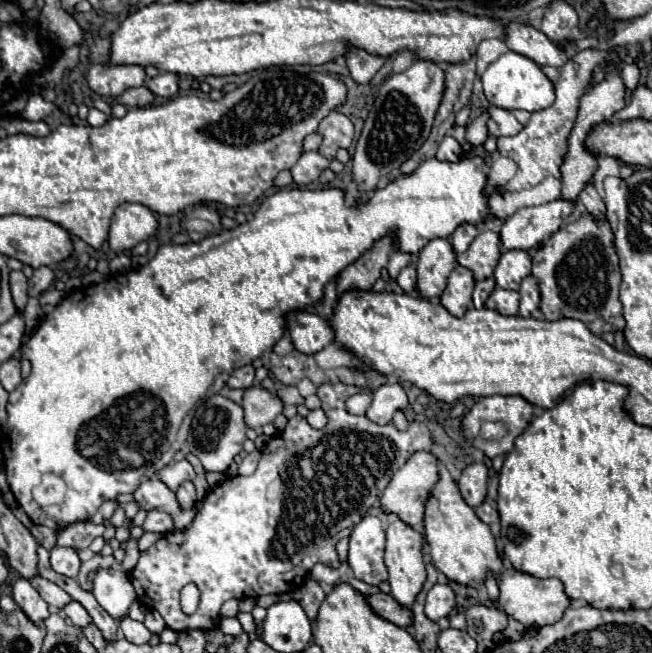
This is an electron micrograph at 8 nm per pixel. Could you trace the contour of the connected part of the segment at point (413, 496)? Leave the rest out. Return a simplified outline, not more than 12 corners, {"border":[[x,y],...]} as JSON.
{"border":[[415,452],[381,494],[383,512],[423,532],[437,458]]}

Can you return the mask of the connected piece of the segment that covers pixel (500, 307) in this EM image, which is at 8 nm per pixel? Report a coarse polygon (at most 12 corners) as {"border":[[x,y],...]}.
{"border":[[495,288],[485,306],[499,314],[519,314],[519,294]]}

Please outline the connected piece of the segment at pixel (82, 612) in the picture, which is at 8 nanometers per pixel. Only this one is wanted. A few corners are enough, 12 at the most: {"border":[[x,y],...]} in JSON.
{"border":[[67,602],[63,606],[67,618],[75,626],[85,628],[91,622],[79,602]]}

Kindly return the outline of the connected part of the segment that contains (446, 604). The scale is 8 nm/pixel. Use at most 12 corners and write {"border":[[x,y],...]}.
{"border":[[435,584],[427,592],[425,614],[429,620],[449,616],[455,606],[453,590]]}

